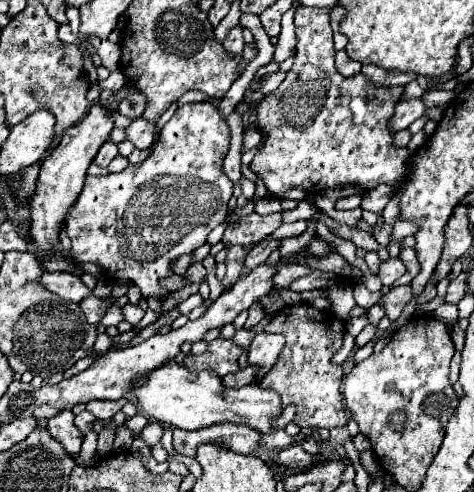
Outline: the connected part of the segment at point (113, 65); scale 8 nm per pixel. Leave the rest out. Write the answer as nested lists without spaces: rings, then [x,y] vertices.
[[[89,38],[89,42],[95,46],[95,50],[101,58],[101,64],[107,70],[117,70],[119,68],[119,56],[121,56],[119,44],[113,44],[113,42],[101,40],[101,38]]]

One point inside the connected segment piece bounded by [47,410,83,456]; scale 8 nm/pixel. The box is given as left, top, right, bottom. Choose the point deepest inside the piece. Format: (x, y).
(61, 427)

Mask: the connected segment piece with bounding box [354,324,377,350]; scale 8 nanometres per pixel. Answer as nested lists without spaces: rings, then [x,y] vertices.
[[[368,324],[361,333],[355,338],[355,347],[354,349],[360,349],[366,345],[374,336],[377,331],[377,327],[373,324]]]

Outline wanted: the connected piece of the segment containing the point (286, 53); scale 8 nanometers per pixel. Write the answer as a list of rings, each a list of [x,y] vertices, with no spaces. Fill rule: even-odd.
[[[291,8],[289,12],[285,12],[283,18],[281,18],[281,36],[279,36],[277,44],[275,44],[275,56],[273,56],[275,62],[287,60],[293,54],[293,50],[295,50],[297,38],[295,38],[293,14],[295,14],[295,8]]]

